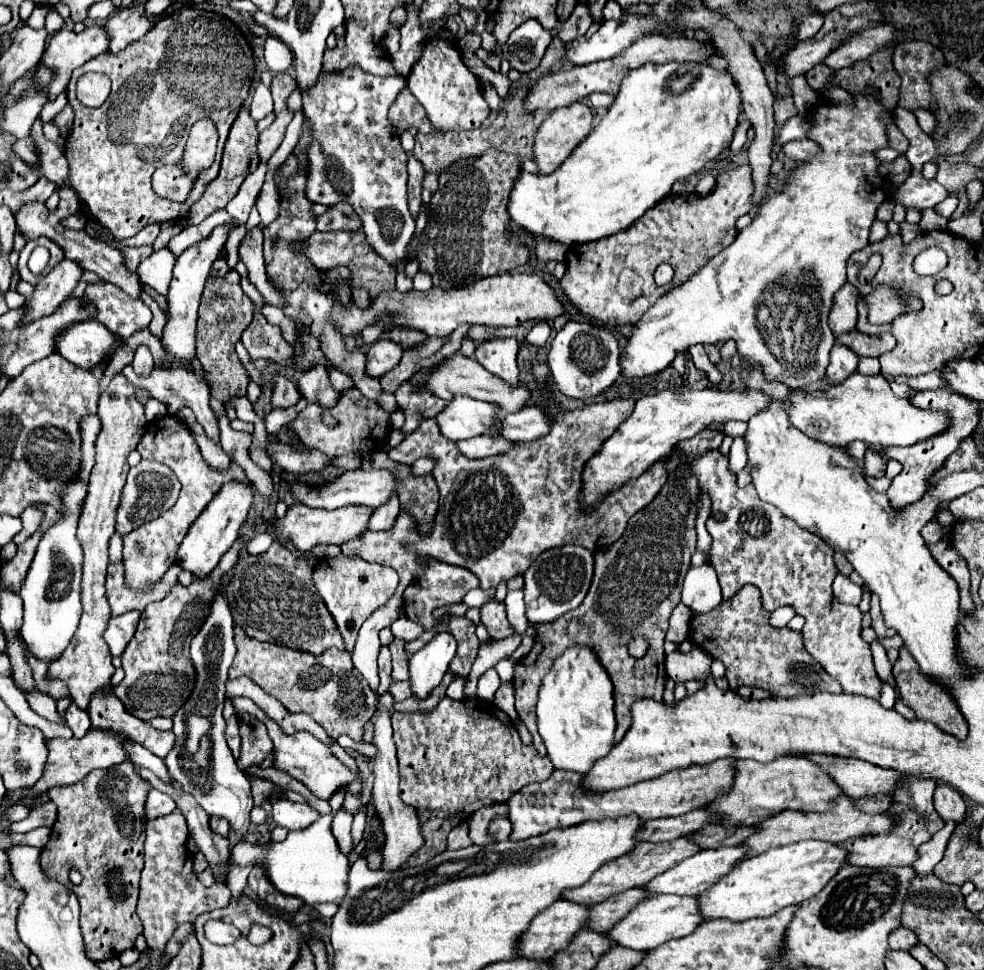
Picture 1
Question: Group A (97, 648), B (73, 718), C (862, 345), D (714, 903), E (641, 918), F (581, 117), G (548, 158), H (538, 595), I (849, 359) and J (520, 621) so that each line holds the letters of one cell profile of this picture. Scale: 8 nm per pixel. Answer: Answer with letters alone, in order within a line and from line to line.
A
B
C
D
E
F G
H
I
J

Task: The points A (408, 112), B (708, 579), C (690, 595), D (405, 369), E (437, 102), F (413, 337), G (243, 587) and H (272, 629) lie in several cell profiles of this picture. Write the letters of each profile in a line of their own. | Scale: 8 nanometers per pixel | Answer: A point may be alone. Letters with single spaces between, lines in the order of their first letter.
A
B C
D
E
F
G H

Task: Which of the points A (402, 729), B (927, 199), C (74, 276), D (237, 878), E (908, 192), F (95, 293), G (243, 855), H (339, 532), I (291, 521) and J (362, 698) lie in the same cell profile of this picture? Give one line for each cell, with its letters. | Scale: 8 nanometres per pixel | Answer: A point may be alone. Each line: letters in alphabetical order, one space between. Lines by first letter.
A
B E
C
D
F
G
H I
J

